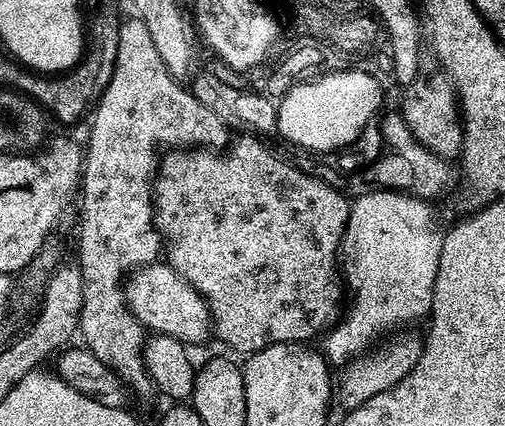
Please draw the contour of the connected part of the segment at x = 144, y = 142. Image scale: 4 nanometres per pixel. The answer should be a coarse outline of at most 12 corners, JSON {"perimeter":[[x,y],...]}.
{"perimeter":[[126,17],[79,183],[79,338],[134,395],[147,331],[123,276],[158,261],[157,149],[226,119]]}

